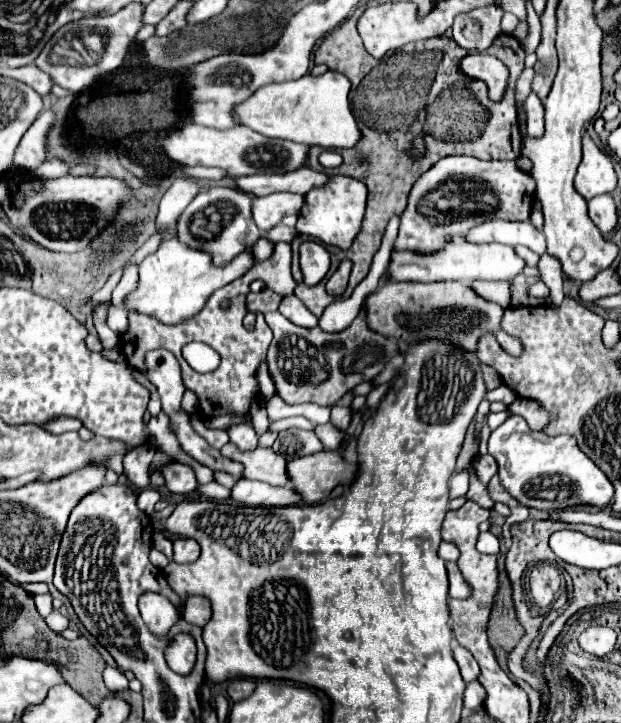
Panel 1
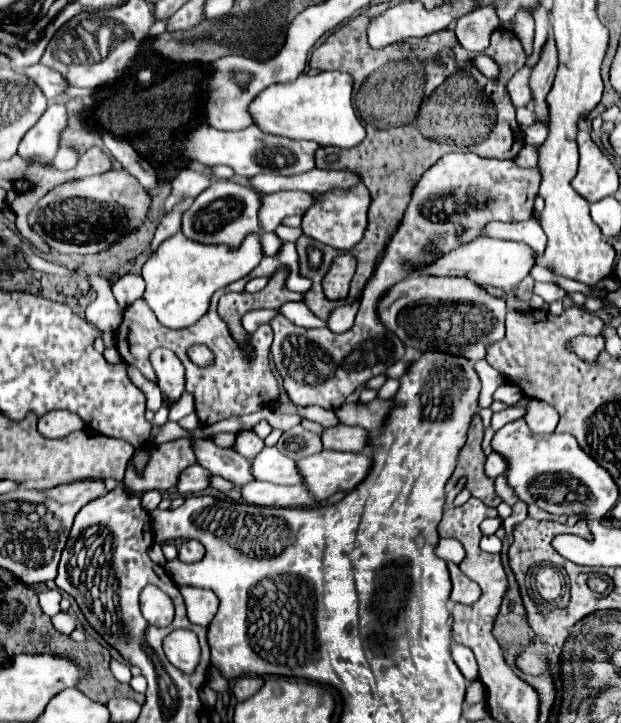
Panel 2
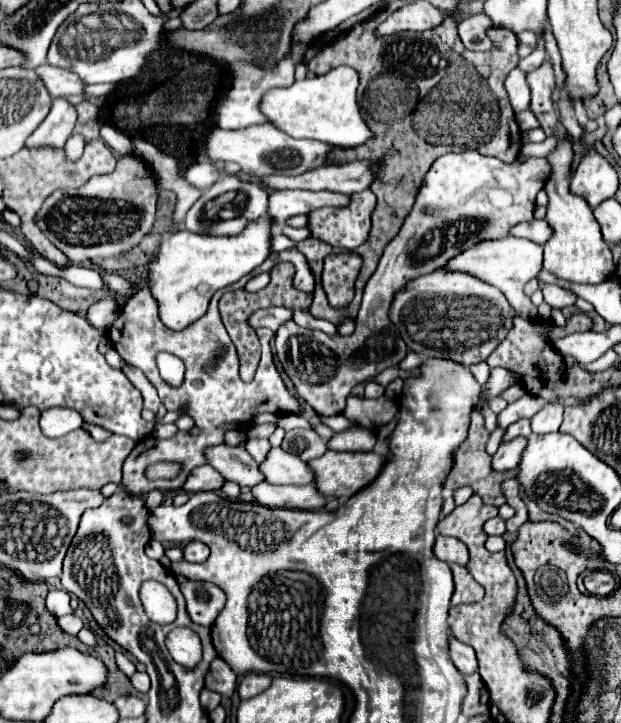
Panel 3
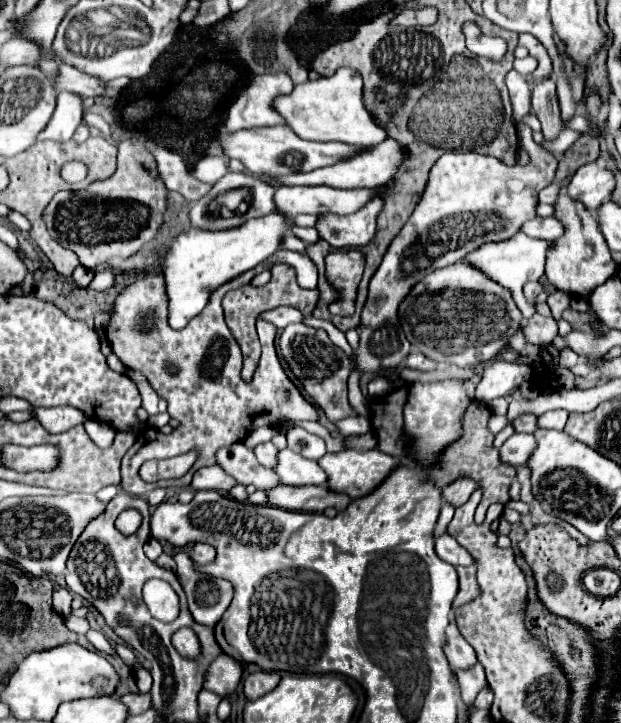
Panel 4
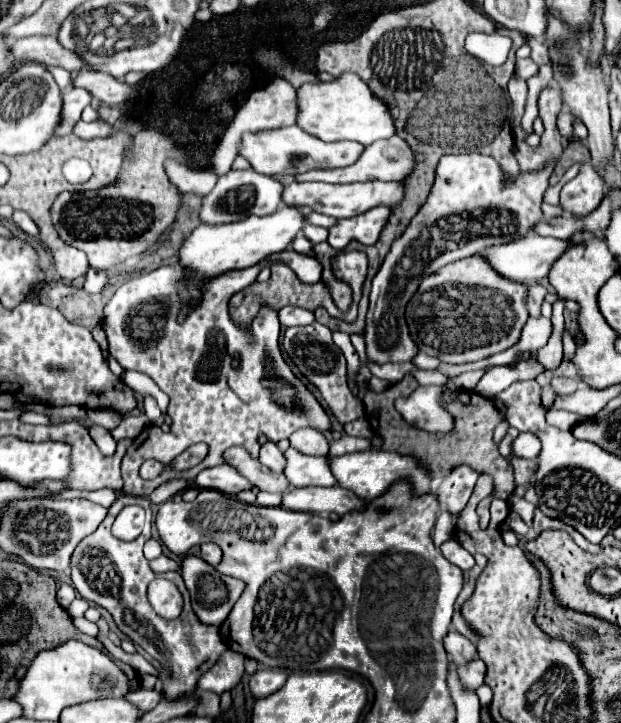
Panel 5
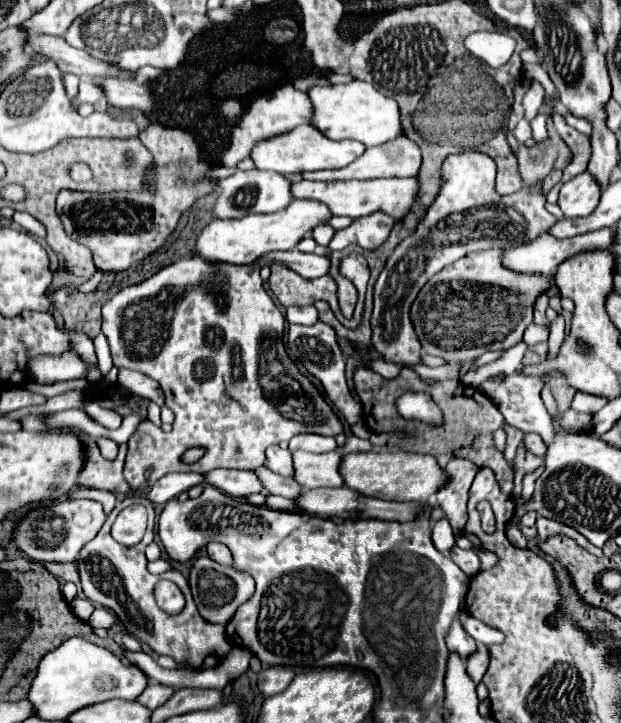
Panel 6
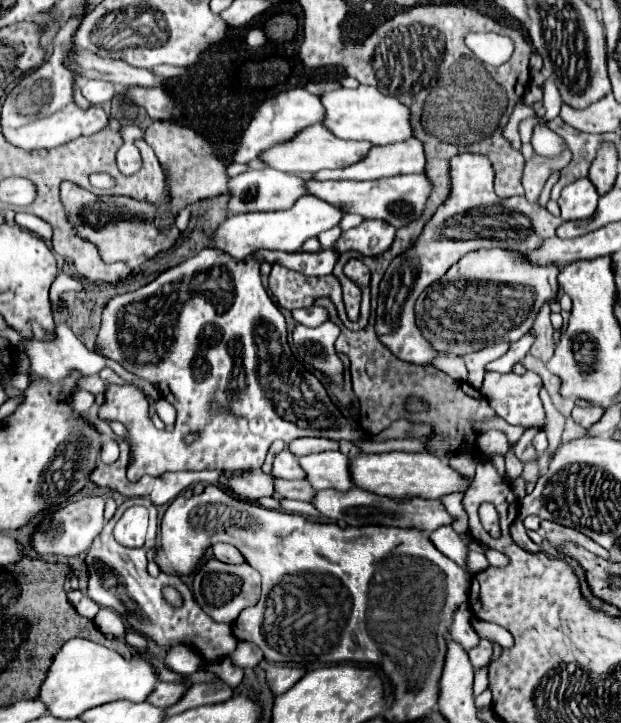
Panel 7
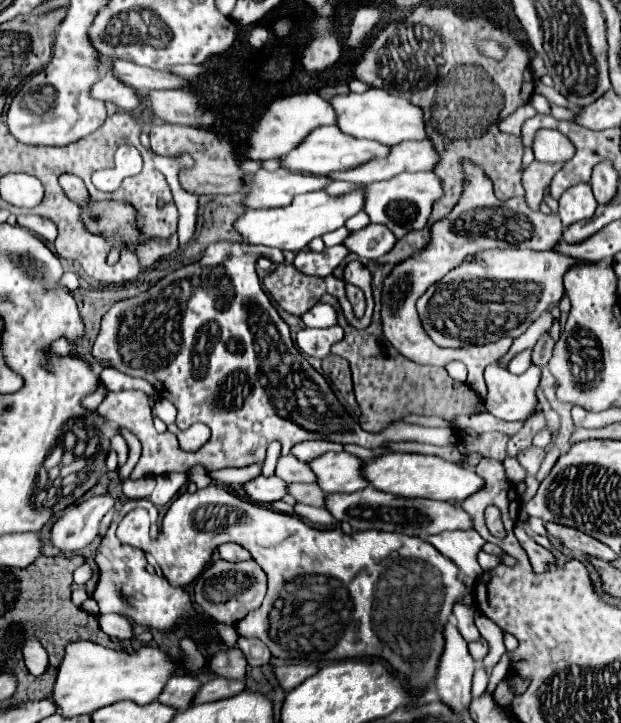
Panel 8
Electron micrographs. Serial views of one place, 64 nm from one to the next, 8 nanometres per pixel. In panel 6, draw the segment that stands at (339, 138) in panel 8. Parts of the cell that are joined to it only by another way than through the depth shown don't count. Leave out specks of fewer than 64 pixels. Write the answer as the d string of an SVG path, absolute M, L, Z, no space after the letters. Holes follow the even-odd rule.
M298 126L290 132L260 140L258 144L254 144L250 158L254 160L258 170L272 170L272 172L280 172L280 174L300 174L306 170L344 168L350 162L354 162L358 156L362 156L364 150L366 150L366 146L360 142L328 140L326 136L316 132L316 128L312 128L312 126Z

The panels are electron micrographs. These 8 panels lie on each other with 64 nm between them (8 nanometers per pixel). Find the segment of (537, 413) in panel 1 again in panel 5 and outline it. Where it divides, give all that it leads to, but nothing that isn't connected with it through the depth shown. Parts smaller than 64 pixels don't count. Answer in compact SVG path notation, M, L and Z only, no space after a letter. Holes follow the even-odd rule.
M548 410L546 412L546 422L560 428L560 430L568 430L572 424L577 424L582 420L582 417L566 412L566 410Z

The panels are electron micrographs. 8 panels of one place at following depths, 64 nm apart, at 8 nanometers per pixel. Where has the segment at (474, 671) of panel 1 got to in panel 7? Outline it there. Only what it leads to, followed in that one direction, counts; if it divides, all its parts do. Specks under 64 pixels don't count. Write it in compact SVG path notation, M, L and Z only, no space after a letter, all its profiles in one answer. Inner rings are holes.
M460 604L460 608L458 608L456 614L454 614L452 628L450 628L452 640L458 642L466 652L472 650L472 648L480 642L480 638L476 636L476 632L474 632L472 626L470 626L470 616L472 616L472 612L470 612L468 604Z

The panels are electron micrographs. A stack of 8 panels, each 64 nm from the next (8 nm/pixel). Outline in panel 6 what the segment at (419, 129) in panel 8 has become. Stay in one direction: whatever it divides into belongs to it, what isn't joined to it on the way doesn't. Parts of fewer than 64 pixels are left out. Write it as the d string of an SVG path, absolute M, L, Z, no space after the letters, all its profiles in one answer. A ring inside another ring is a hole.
M352 80L346 84L312 86L308 90L312 102L310 126L318 128L330 140L358 140L364 146L376 146L400 136L400 110L392 98L376 92L372 84Z

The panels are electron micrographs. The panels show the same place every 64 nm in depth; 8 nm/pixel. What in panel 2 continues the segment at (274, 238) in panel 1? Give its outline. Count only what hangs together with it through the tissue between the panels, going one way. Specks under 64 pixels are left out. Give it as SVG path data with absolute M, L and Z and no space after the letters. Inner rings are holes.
M278 226L276 228L276 236L282 240L282 242L296 242L298 236L300 236L300 228L288 228L288 226Z

